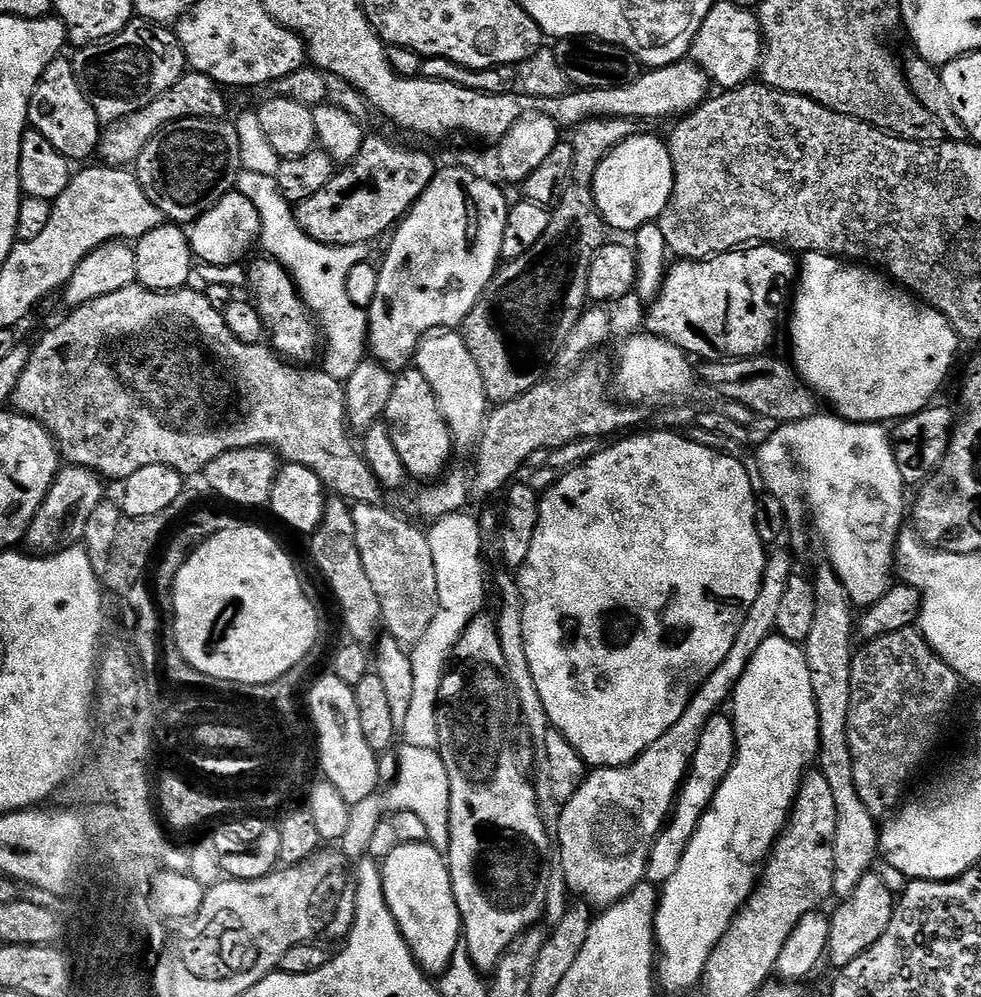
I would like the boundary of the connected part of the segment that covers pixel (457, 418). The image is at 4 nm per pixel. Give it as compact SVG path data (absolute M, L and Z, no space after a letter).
M433 330L416 348L414 366L430 382L430 390L434 390L434 398L440 407L442 418L446 422L453 441L464 448L471 449L480 439L480 432L490 411L490 401L486 394L486 386L482 382L482 370L478 370L478 362L474 362L474 354L466 350L463 335L456 330Z

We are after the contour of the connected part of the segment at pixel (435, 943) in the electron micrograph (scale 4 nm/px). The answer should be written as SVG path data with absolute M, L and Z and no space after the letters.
M430 843L400 844L382 862L384 893L394 914L394 922L408 943L417 964L425 973L442 974L448 969L452 955L458 950L462 938L462 925L458 902L454 898L452 879L448 873L445 853Z

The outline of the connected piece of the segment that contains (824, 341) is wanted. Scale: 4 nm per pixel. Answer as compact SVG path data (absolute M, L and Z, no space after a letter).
M821 252L803 253L798 264L798 283L794 288L796 301L791 301L792 321L788 324L788 332L792 335L792 360L791 367L799 376L804 387L810 389L821 400L828 400L833 413L841 420L848 420L851 424L879 424L883 425L884 420L895 422L904 419L905 416L912 416L915 412L921 412L933 403L932 400L940 392L952 363L956 360L956 351L962 347L962 341L956 332L948 324L948 319L938 311L937 308L925 306L917 297L907 290L901 290L887 275L876 270L869 270L856 262L849 262L838 256L827 256Z

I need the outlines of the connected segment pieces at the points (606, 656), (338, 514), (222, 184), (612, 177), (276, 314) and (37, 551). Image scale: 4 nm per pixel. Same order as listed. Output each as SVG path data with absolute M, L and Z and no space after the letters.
M640 430L635 434L625 435L623 438L612 442L617 442L617 444L612 444L609 448L602 449L601 452L593 451L585 464L579 464L577 468L572 468L569 472L563 473L560 481L540 496L538 530L534 530L534 542L530 542L530 554L526 558L524 567L519 569L518 572L520 594L523 600L521 618L526 659L529 662L530 673L534 676L534 683L538 688L538 695L542 698L542 704L545 706L549 725L559 730L570 742L570 746L574 746L574 750L578 750L578 754L584 759L585 764L591 766L593 769L623 768L631 764L650 745L658 742L658 738L662 738L667 734L678 722L678 718L682 718L686 706L692 701L692 696L696 693L696 689L699 688L700 683L706 678L710 678L710 674L714 674L714 670L718 670L718 666L722 663L722 658L726 658L726 654L730 654L730 646L734 646L734 638L738 638L738 630L742 626L742 622L746 618L750 606L754 606L754 598L758 598L758 590L762 586L762 574L768 561L766 546L762 542L762 538L758 538L758 526L754 526L754 506L756 505L758 492L757 489L752 489L752 476L748 473L747 463L743 459L730 458L721 452L710 450L706 446L702 446L694 438L688 437L687 440L686 437L679 436L676 432L644 431Z
M332 498L325 503L324 517L311 533L312 560L318 571L324 575L336 604L340 607L340 616L344 619L344 628L348 631L347 639L353 644L372 646L377 643L381 631L380 603L370 578L366 578L366 568L362 566L362 556L358 554L358 542L354 538L354 518L349 501Z
M176 120L165 128L160 128L146 142L142 154L134 165L134 175L140 181L142 190L150 202L169 221L180 226L191 225L206 210L210 210L227 192L236 187L236 179L241 174L240 151L238 150L238 130L235 123L222 120Z
M637 134L612 149L594 174L592 193L605 225L616 232L634 234L643 224L659 221L674 190L674 166L667 143L656 136Z
M271 258L256 260L246 268L246 284L252 287L250 293L257 311L264 319L265 325L270 329L271 347L285 361L295 362L300 366L308 366L312 359L318 356L318 325L310 315L308 307L304 305L292 276L287 270Z
M76 464L61 467L42 506L38 506L38 514L34 514L28 533L24 535L27 551L33 556L53 556L67 548L77 547L83 541L90 514L94 514L95 507L106 498L104 487L106 484L102 477L89 468L80 468Z

